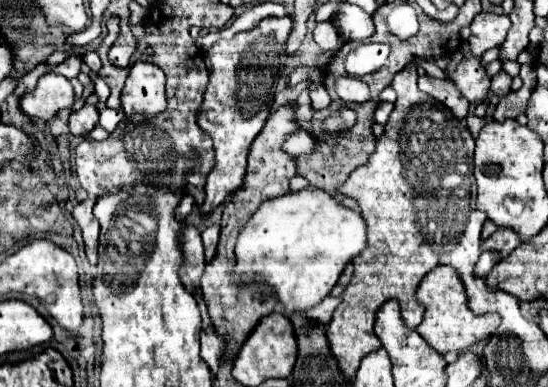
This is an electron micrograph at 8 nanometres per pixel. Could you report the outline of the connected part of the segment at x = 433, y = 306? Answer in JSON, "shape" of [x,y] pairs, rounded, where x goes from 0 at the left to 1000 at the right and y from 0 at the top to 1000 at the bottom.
{"shape":[[[805,682],[801,693],[786,698],[765,734],[761,775],[776,791],[776,817],[772,817],[772,832],[761,842],[761,858],[786,889],[786,899],[794,899],[805,915],[819,915],[819,910],[838,915],[852,904],[859,889],[896,868],[914,832],[911,811],[892,806],[892,811],[874,817],[856,801],[849,734],[823,687]]]}

